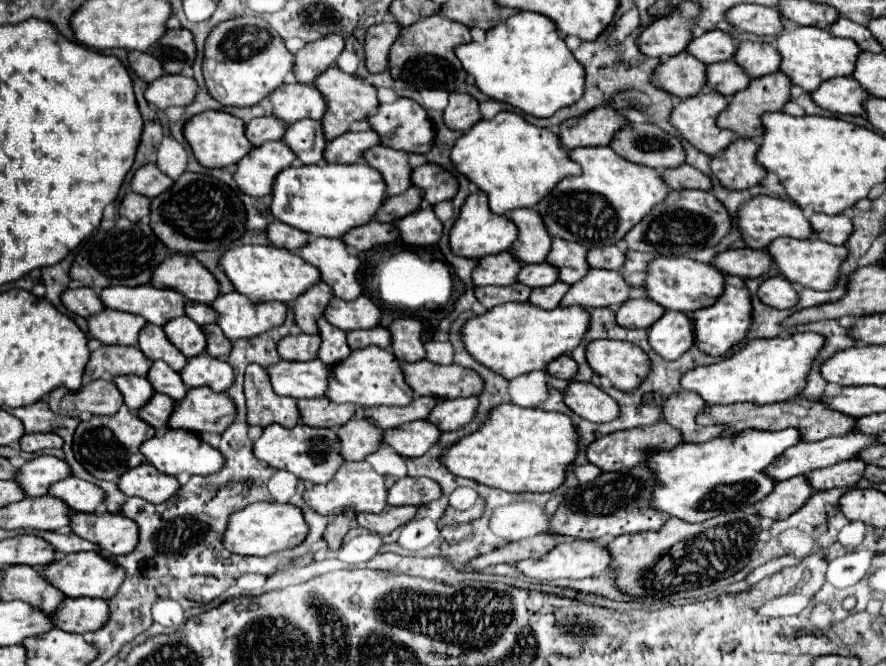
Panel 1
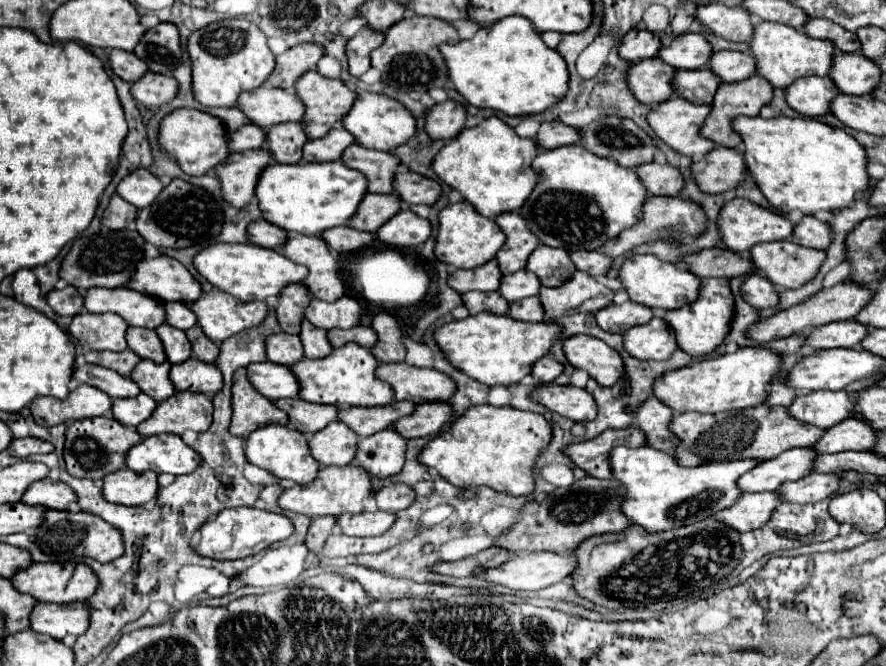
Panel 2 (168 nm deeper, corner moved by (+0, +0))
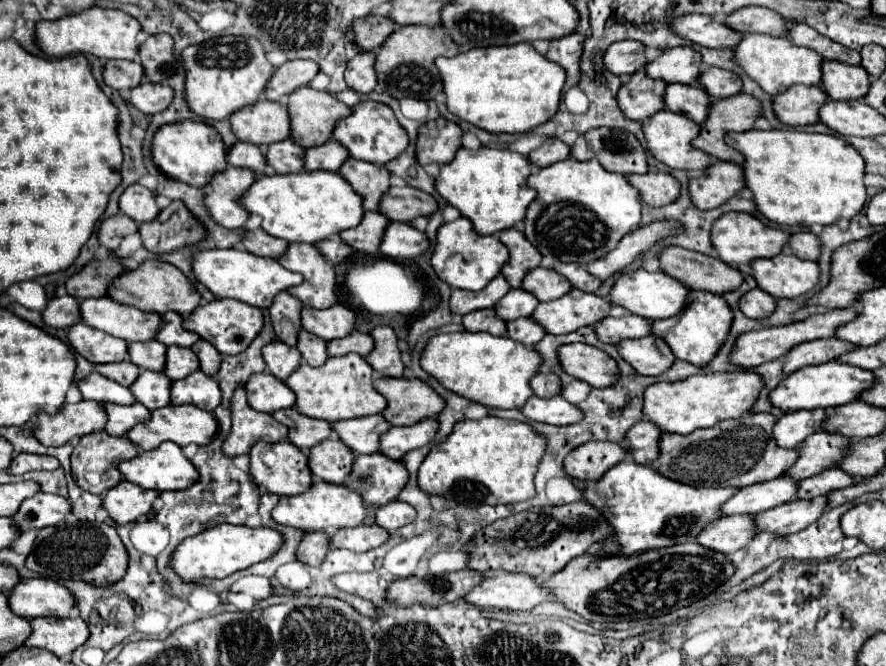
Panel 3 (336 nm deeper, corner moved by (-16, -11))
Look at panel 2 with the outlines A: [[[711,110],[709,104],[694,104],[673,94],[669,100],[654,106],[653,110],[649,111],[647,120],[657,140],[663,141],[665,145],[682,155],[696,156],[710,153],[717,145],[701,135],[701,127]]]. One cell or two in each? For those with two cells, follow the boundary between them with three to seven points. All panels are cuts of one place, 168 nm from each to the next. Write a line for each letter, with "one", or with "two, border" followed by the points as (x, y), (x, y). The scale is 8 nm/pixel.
A: one

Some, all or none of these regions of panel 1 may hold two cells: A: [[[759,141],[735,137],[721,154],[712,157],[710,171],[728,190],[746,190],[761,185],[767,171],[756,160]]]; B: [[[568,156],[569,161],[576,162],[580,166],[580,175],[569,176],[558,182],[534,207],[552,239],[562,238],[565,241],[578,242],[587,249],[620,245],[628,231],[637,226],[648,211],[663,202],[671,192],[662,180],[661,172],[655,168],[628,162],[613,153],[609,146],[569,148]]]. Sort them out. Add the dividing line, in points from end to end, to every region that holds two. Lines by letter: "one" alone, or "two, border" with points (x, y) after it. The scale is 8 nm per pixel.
A: one
B: one

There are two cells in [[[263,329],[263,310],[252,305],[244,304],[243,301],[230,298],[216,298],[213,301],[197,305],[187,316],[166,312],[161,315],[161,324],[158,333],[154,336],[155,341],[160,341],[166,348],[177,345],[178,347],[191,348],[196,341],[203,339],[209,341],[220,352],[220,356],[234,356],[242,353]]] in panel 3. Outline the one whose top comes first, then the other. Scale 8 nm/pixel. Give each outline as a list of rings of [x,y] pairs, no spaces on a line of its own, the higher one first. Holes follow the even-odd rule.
[[[216,298],[209,303],[202,301],[192,313],[183,317],[182,325],[203,341],[212,343],[220,356],[234,356],[248,349],[258,332],[263,329],[263,310],[236,299]]]
[[[166,312],[161,315],[161,324],[158,333],[154,336],[155,341],[160,341],[166,348],[177,345],[178,347],[191,348],[199,341],[196,333],[185,330],[182,325],[181,314]]]

